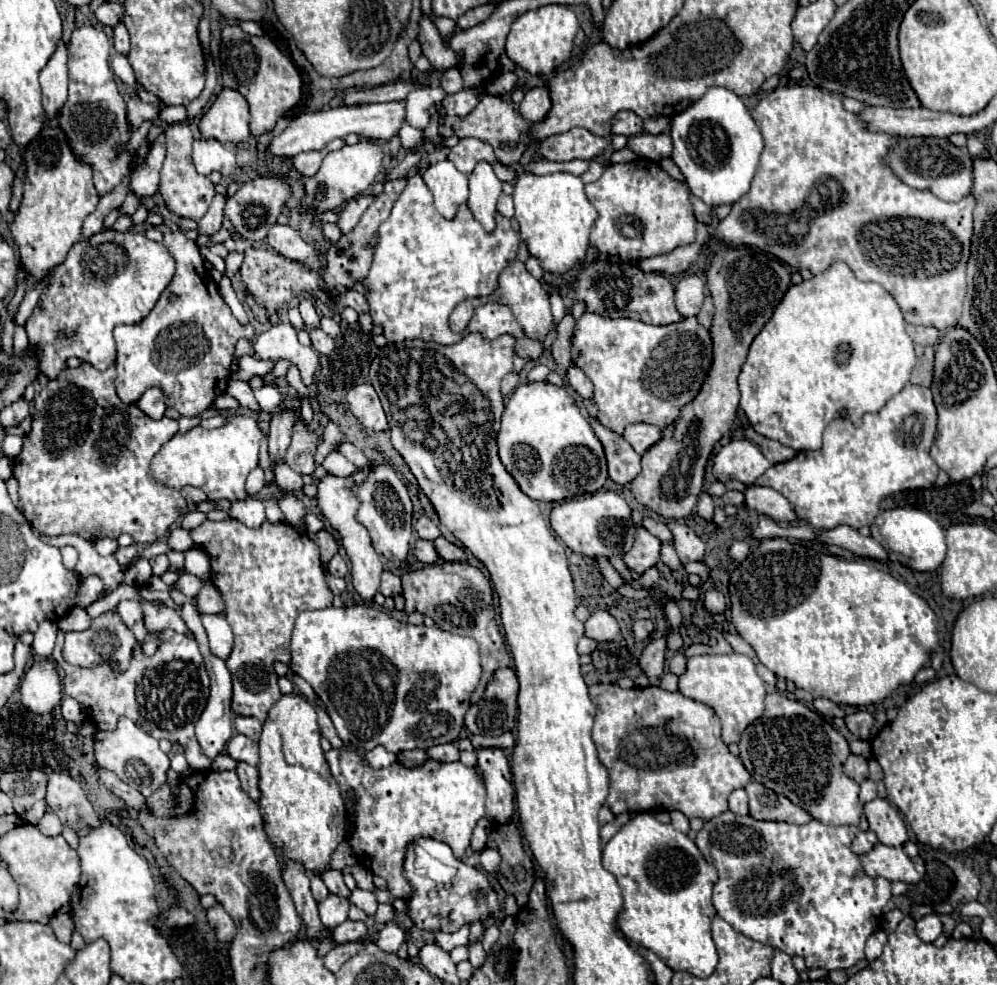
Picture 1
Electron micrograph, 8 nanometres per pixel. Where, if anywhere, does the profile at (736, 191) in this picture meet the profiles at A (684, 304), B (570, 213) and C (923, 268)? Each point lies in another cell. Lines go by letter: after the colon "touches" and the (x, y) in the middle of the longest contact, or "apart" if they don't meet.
A: apart
B: apart
C: touches (759, 157)

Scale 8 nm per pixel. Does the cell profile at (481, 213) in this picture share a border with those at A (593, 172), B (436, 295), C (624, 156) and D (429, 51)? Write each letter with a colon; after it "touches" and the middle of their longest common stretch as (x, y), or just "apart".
A: apart
B: touches (479, 220)
C: apart
D: apart

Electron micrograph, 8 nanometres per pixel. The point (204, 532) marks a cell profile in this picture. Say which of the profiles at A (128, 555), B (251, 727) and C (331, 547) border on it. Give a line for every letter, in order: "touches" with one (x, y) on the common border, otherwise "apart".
A: apart
B: touches (249, 716)
C: touches (317, 546)

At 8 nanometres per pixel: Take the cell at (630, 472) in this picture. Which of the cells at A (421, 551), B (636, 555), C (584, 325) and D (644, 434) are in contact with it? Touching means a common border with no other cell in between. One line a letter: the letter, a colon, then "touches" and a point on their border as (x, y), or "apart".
A: apart
B: apart
C: touches (608, 428)
D: touches (631, 445)

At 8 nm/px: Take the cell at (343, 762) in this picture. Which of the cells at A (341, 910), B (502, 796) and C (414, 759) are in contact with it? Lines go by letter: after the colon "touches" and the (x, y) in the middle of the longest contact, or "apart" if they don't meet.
A: apart
B: touches (484, 789)
C: touches (412, 766)

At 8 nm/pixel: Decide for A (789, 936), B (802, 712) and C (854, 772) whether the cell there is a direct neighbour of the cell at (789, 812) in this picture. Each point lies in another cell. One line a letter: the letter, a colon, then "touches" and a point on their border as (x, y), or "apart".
A: touches (779, 821)
B: touches (783, 796)
C: apart

